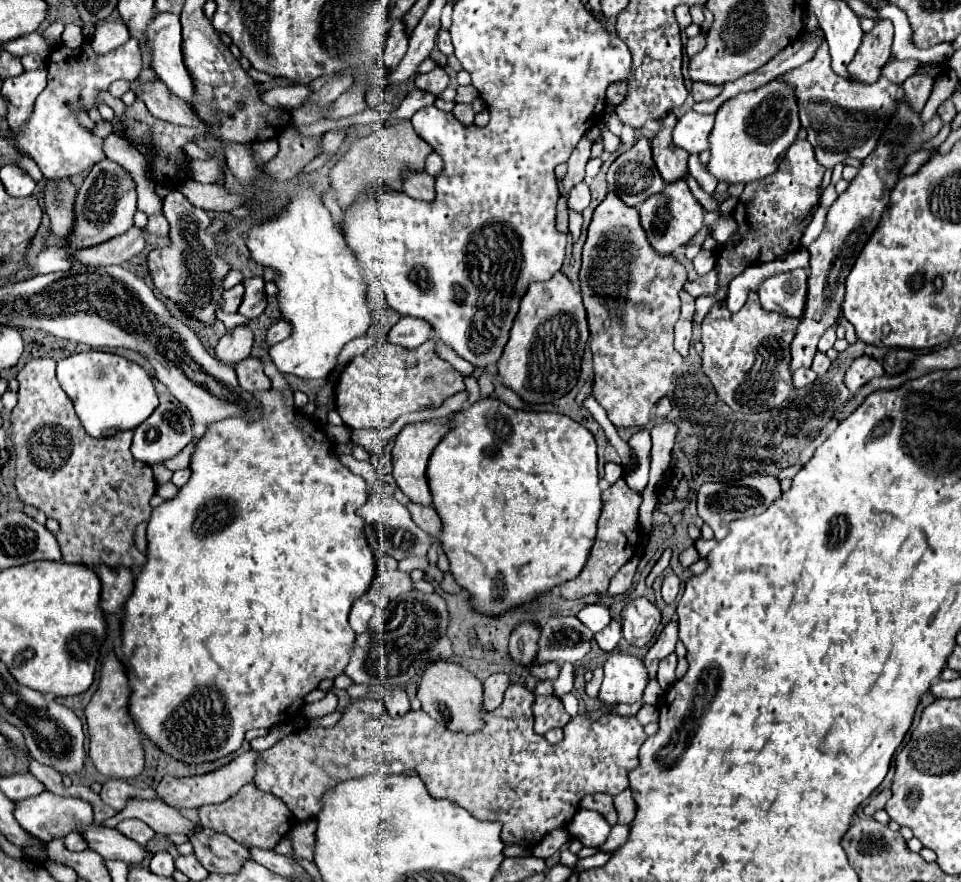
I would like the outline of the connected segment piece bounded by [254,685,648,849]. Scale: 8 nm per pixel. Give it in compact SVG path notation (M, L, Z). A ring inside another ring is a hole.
M510 685L502 705L484 713L484 731L464 735L448 731L448 727L434 721L424 711L408 711L400 719L394 719L388 715L384 701L354 701L346 707L342 719L334 727L306 727L280 739L270 749L258 751L258 771L254 775L254 783L258 789L280 797L298 821L306 821L320 811L320 797L340 781L374 773L406 773L416 769L432 797L448 799L460 805L480 821L500 821L504 845L532 849L546 833L562 827L562 821L566 825L572 819L584 795L608 793L614 797L628 789L628 771L638 765L640 745L648 737L636 717L608 713L592 721L584 715L576 715L564 727L564 739L552 745L534 731L532 703L532 691L524 685Z

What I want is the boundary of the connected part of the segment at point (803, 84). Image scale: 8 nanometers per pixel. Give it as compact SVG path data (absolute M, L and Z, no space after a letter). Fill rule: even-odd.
M824 39L808 63L788 71L780 79L786 79L796 87L800 123L808 131L808 141L816 151L818 163L824 167L834 167L848 157L866 159L876 149L884 127L898 111L900 85L888 81L886 77L880 77L874 85L840 79L840 75L836 75L830 67L828 45Z

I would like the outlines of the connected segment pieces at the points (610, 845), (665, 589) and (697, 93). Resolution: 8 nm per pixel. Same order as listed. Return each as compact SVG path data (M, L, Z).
M614 825L612 831L610 831L610 835L608 835L608 839L606 839L598 849L604 851L604 853L612 853L612 851L616 851L626 839L628 839L628 825Z
M674 573L672 575L666 575L666 579L662 583L662 589L660 589L664 603L672 603L676 599L676 595L678 595L678 589L680 589L678 577Z
M694 83L692 85L692 97L694 101L708 101L714 99L720 93L720 87L708 85L708 83Z

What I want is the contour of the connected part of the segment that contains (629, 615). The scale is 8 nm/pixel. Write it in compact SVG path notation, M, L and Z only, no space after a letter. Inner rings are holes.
M632 599L622 609L622 633L630 645L644 647L650 643L656 627L660 625L660 611L648 599Z

